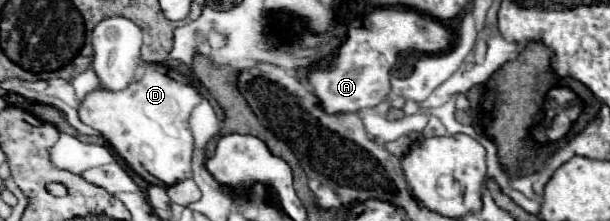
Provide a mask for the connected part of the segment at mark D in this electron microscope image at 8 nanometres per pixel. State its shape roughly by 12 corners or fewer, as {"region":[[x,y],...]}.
{"region":[[147,64],[125,90],[89,92],[87,126],[149,184],[191,178],[201,92]]}

